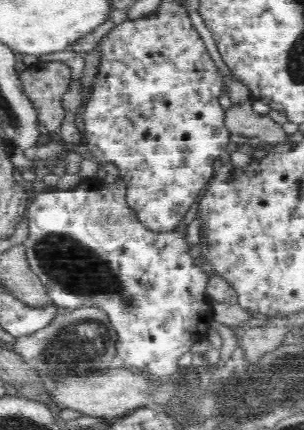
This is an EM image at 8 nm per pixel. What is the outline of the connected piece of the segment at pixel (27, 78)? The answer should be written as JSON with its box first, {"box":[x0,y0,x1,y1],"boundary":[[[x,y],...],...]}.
{"box":[19,61,71,131],"boundary":[[[61,61],[37,62],[27,67],[19,79],[23,93],[37,112],[43,131],[61,130],[64,120],[63,96],[70,86],[71,69]]]}

